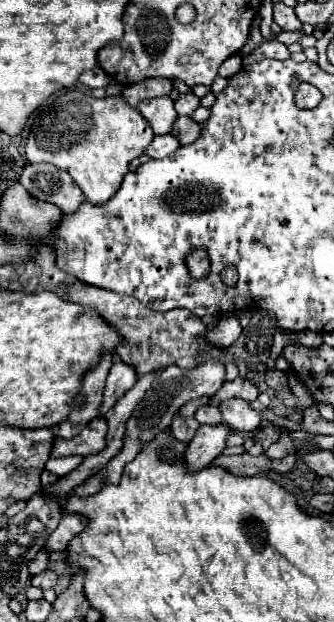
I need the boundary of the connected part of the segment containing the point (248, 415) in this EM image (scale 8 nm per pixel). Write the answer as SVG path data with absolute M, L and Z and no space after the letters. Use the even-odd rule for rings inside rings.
M229 399L229 401L219 403L219 409L223 415L223 423L227 423L231 429L239 433L254 431L261 424L260 413L251 409L249 401Z

